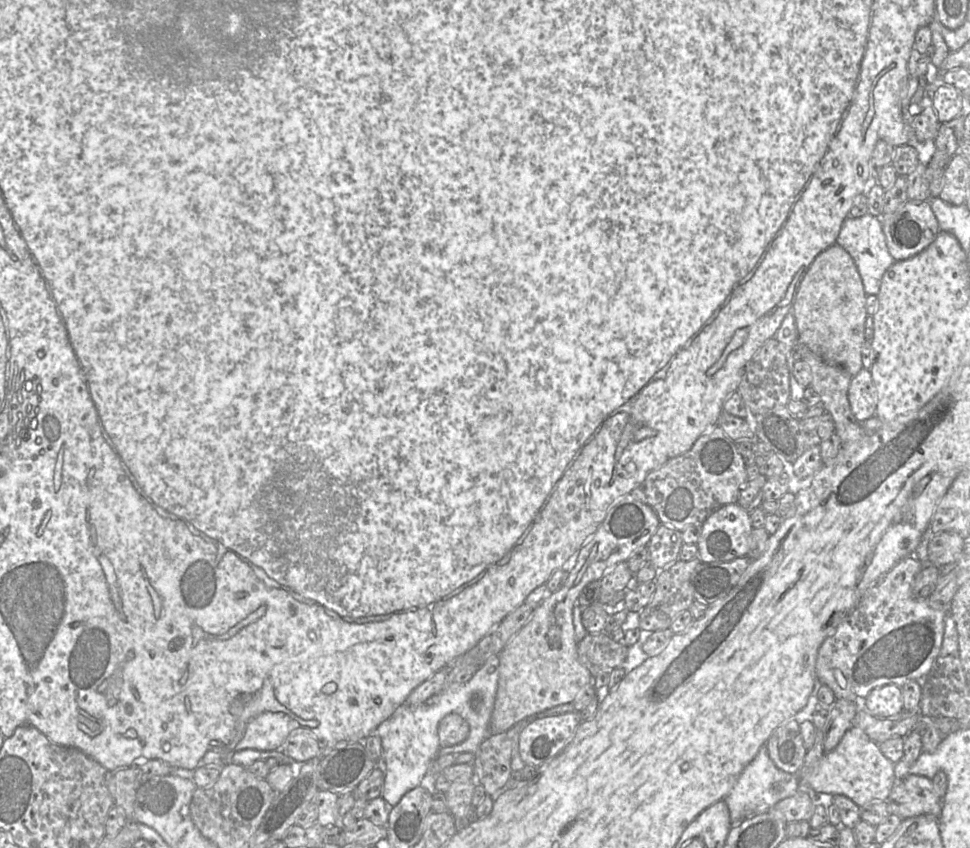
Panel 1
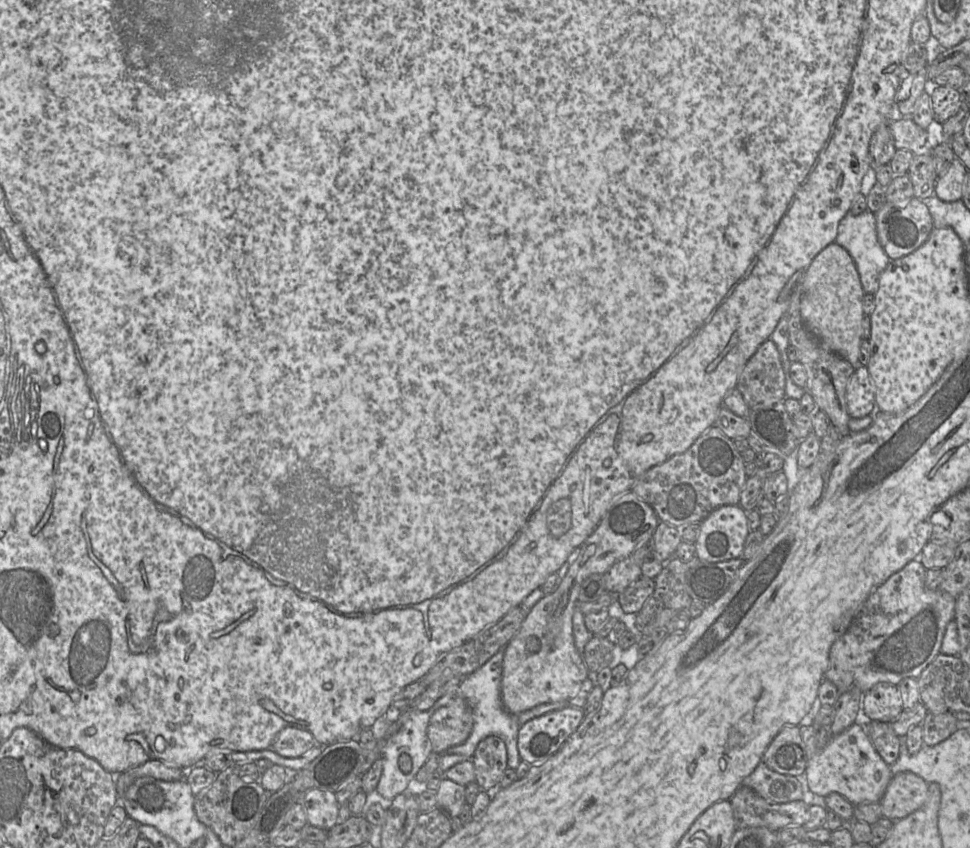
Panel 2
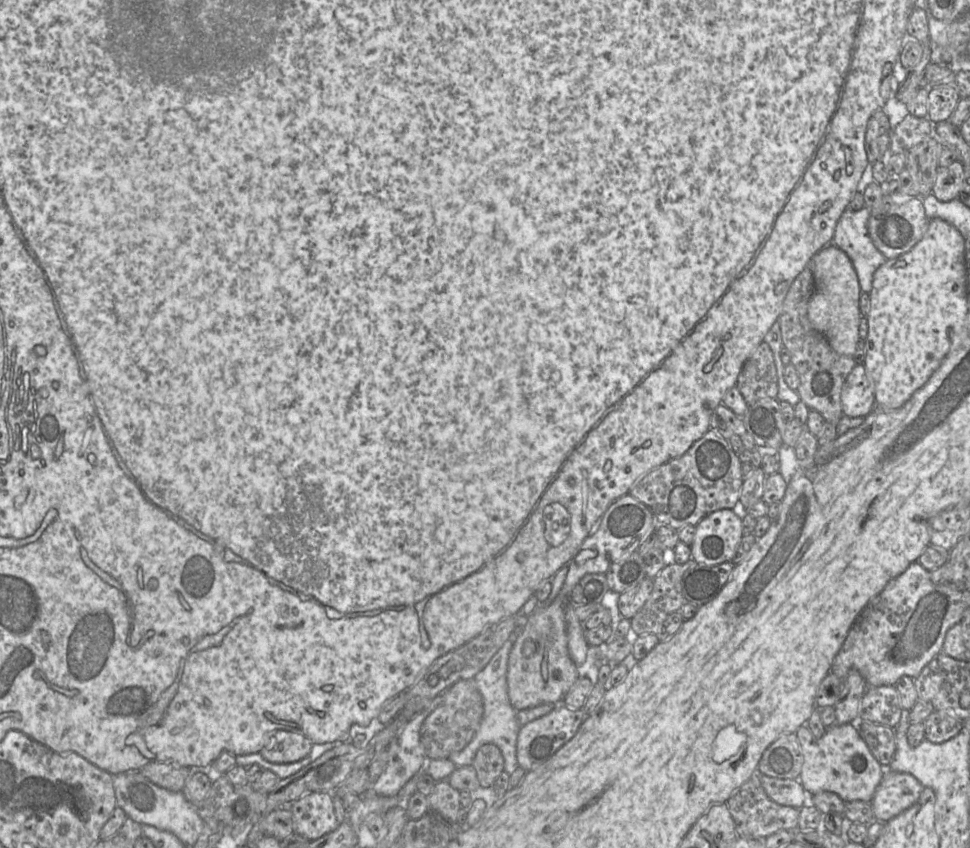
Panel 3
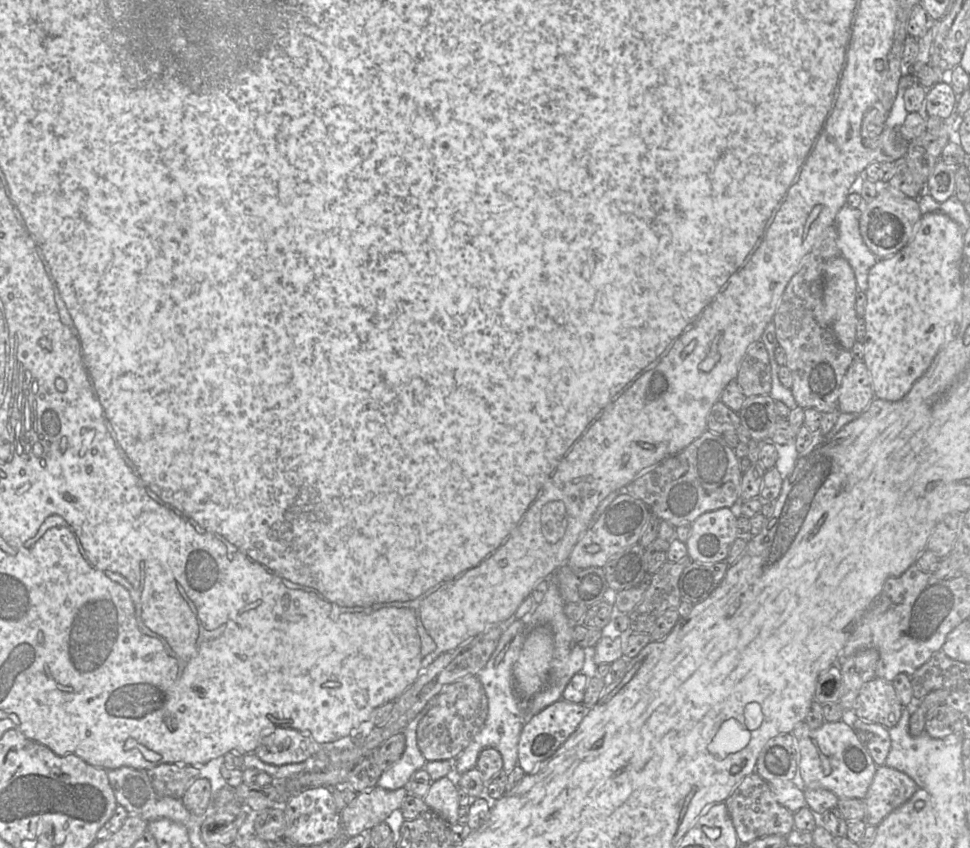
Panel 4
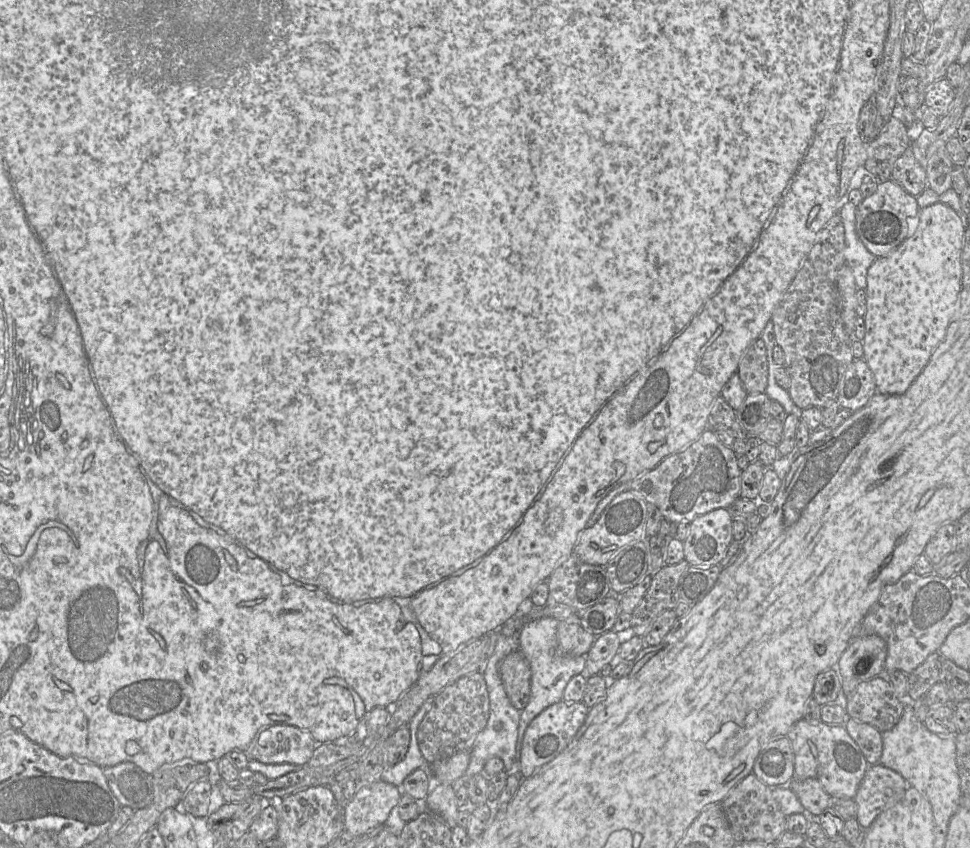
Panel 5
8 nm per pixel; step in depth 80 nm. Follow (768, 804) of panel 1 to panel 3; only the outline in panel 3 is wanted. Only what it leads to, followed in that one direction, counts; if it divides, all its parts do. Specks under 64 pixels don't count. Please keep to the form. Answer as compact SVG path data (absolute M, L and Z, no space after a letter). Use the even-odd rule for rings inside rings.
M758 774L766 794L774 802L798 808L806 805L806 790L797 779L782 779Z

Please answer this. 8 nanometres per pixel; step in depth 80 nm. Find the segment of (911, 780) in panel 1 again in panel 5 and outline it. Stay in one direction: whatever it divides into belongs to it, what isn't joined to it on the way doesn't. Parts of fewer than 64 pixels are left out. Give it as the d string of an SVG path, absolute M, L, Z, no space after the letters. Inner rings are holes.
M881 763L868 766L854 797L861 828L868 829L881 813L897 804L908 787L899 773Z

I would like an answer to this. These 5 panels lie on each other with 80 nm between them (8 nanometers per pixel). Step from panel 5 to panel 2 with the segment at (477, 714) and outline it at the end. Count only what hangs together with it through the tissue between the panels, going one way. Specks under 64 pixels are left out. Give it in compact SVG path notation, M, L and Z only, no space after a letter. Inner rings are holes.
M456 698L439 708L432 715L427 728L432 751L442 754L447 749L464 743L472 732L473 724L471 706L463 698Z

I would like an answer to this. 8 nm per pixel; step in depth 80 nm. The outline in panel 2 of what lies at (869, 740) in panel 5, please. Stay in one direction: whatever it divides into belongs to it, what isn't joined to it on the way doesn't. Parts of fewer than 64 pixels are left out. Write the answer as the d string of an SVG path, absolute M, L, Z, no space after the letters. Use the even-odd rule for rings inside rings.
M867 720L865 730L881 758L891 766L899 757L900 740L890 723Z

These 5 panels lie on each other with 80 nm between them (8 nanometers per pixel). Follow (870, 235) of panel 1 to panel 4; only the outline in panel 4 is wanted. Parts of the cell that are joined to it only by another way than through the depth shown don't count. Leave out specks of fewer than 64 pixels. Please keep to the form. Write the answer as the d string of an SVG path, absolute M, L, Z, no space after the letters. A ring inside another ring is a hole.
M843 205L836 215L838 238L837 247L851 265L857 282L858 290L868 289L868 274L876 264L878 258L871 252L864 242L860 232L861 209Z

